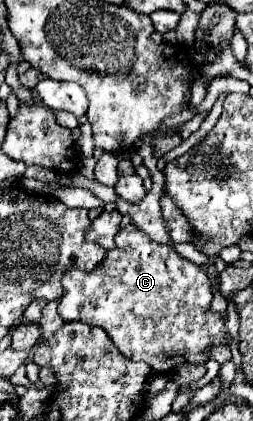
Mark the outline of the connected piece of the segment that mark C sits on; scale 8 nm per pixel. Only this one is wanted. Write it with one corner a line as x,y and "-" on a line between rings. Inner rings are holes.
127,225
115,235
115,249
107,251
105,259
93,271
69,267
61,277
61,285
63,297
59,299
59,315
63,321
83,321
103,327
125,357
145,361
157,373
173,371
181,363
205,363
201,355
205,347
229,341
225,317
209,309
213,293
207,271
183,259
171,247
151,241
135,225

